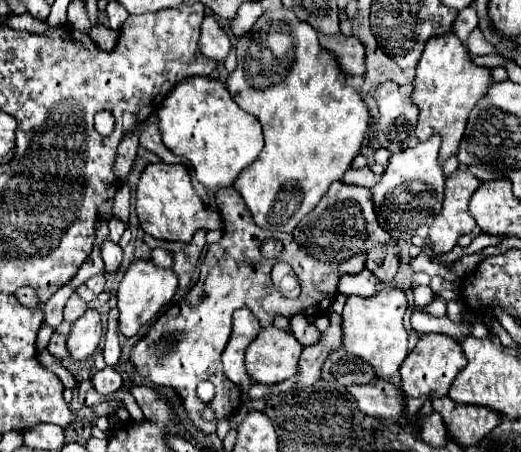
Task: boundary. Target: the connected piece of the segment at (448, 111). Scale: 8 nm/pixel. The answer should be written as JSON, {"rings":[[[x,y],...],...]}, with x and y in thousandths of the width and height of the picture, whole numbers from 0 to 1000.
{"rings":[[[871,73],[856,82],[833,82],[818,95],[818,108],[798,148],[795,201],[791,201],[791,228],[806,246],[798,303],[802,312],[818,312],[829,299],[845,299],[848,303],[848,325],[841,338],[845,356],[856,356],[879,334],[894,263],[910,241],[910,228],[925,215],[925,206],[933,206],[933,192],[940,184],[944,184],[940,153],[910,144],[894,100]]]}

